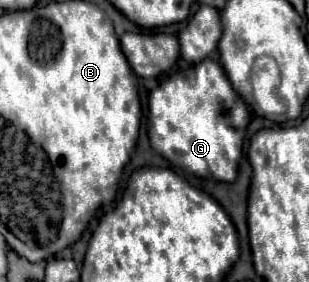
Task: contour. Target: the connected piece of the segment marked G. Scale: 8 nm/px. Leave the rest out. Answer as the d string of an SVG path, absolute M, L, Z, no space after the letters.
M204 59L190 69L170 75L150 93L148 109L148 137L156 153L196 177L212 177L216 181L236 179L250 109L234 93L220 63Z

